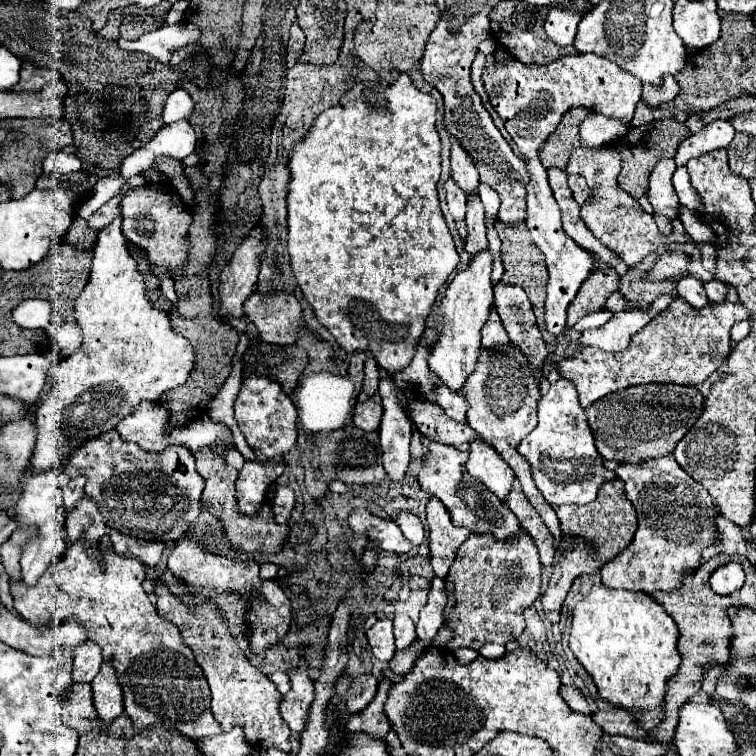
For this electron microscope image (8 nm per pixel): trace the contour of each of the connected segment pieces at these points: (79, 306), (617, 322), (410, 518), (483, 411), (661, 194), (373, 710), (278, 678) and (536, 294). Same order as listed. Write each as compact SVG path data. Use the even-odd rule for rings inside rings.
M117 216L109 226L105 226L99 232L97 240L99 242L93 250L93 266L89 272L89 280L75 300L75 320L83 330L83 342L75 350L79 354L75 356L73 352L51 368L51 380L55 382L55 388L35 412L37 440L29 460L29 470L33 474L53 470L55 466L67 462L73 452L81 448L87 440L97 438L107 430L113 430L125 416L133 412L139 402L157 402L163 392L183 386L195 366L195 352L191 342L175 334L171 328L169 314L159 310L147 298L145 280L137 270L135 258L125 246L125 236L121 232L121 216Z
M659 296L653 302L649 314L645 314L645 312L619 312L619 314L613 314L613 318L605 326L601 326L597 330L585 330L579 338L579 346L593 346L593 348L607 350L607 352L627 350L633 334L637 334L671 300L673 300L671 296Z
M399 514L399 518L395 522L403 530L405 538L411 540L413 546L419 546L423 542L423 524L415 514Z
M497 344L497 348L481 348L481 356L477 360L475 370L469 374L463 392L469 402L467 410L467 424L485 440L489 446L497 450L497 454L513 468L517 480L523 486L523 492L529 496L533 508L541 514L549 530L555 534L555 546L561 540L561 528L557 522L555 510L541 498L541 492L537 490L529 464L525 458L517 454L517 444L535 428L537 424L537 402L541 398L539 382L535 378L535 366L525 358L525 354L515 344Z
M661 158L657 166L651 172L649 178L649 202L653 204L653 218L661 234L671 234L671 224L675 218L679 218L679 198L671 184L673 172L675 172L675 160L673 158Z
M383 678L379 682L379 690L377 690L375 698L371 700L371 704L363 712L353 714L347 720L345 728L351 730L351 732L367 732L367 734L371 734L375 738L385 738L385 734L391 730L391 722L385 716L383 706L385 706L385 702L389 698L391 686L393 686L393 682L389 678Z
M273 672L269 678L273 678L273 682L277 684L277 690L281 694L287 694L291 690L291 682L289 682L289 676L285 672Z
M497 222L497 234L503 242L501 246L501 260L503 260L503 266L505 266L505 274L501 278L501 282L505 284L515 284L515 286L521 286L531 304L533 304L533 310L535 310L535 316L537 316L537 326L543 334L543 340L553 346L557 342L557 336L555 334L549 334L547 328L545 328L545 288L547 288L547 282L549 282L549 274L547 274L547 266L545 266L545 256L541 254L541 250L537 250L535 242L531 240L529 236L529 230L525 228L525 224L517 224L517 226L505 226L503 222Z

